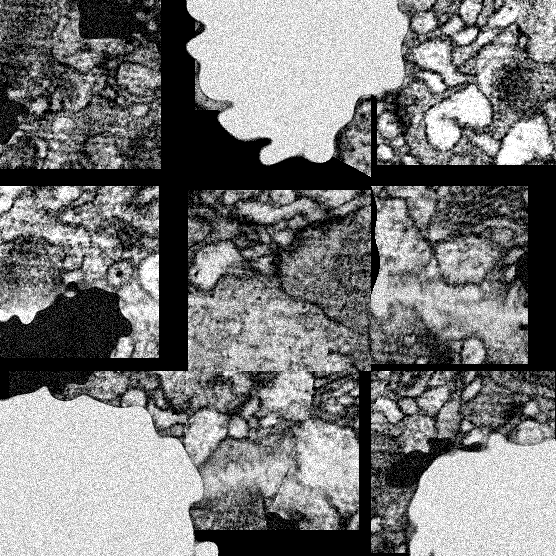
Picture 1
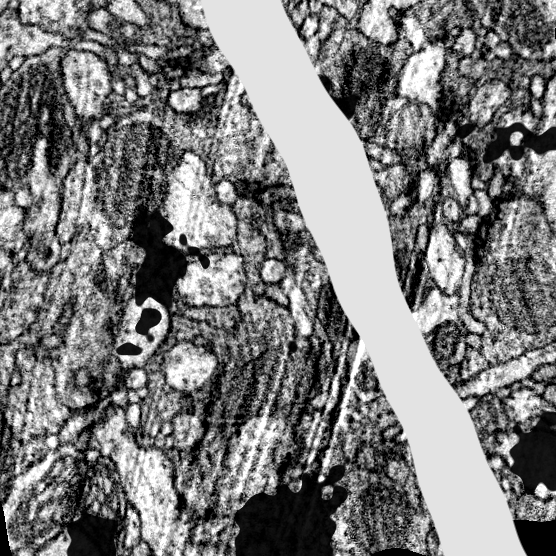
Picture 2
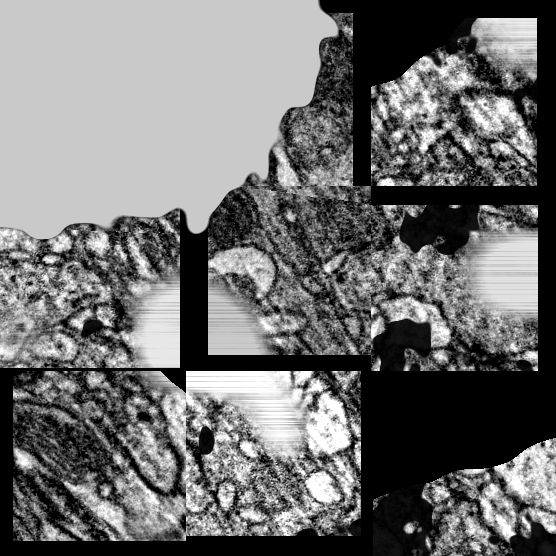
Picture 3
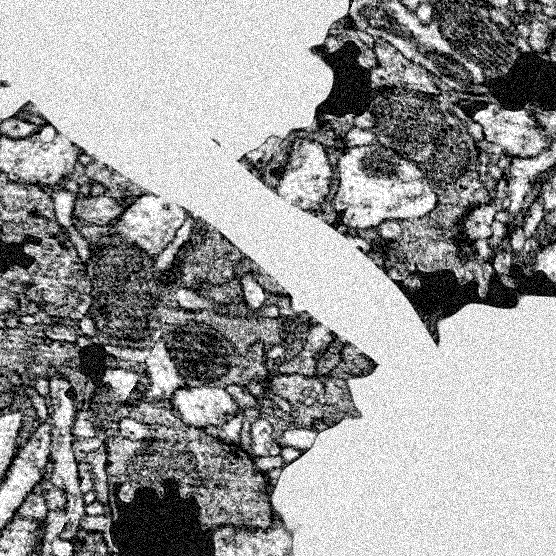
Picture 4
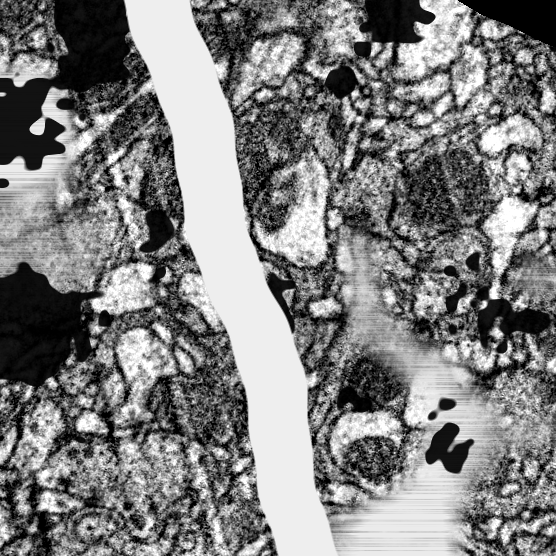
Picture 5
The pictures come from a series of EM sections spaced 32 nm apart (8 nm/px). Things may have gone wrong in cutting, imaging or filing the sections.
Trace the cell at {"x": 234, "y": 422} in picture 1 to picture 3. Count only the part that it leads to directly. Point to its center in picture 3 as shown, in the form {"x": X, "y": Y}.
{"x": 441, "y": 356}

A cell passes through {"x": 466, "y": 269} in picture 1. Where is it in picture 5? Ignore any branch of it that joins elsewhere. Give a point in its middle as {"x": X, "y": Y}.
{"x": 268, "y": 62}

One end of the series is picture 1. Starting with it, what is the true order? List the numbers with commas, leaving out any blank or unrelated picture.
1, 2, 4, 5, 3

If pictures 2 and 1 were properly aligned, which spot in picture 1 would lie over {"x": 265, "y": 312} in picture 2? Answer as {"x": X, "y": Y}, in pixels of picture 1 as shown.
{"x": 176, "y": 383}

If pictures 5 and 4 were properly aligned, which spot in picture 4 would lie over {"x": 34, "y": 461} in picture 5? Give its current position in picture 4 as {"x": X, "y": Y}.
{"x": 11, "y": 164}

